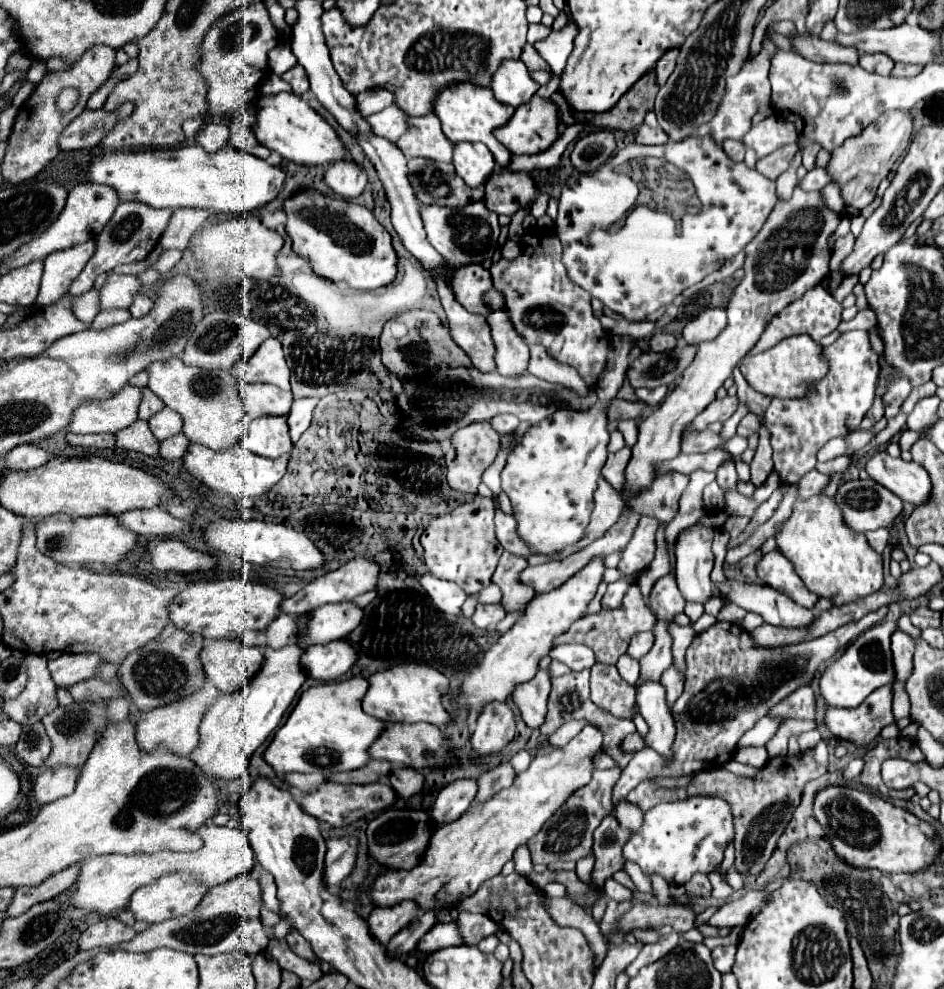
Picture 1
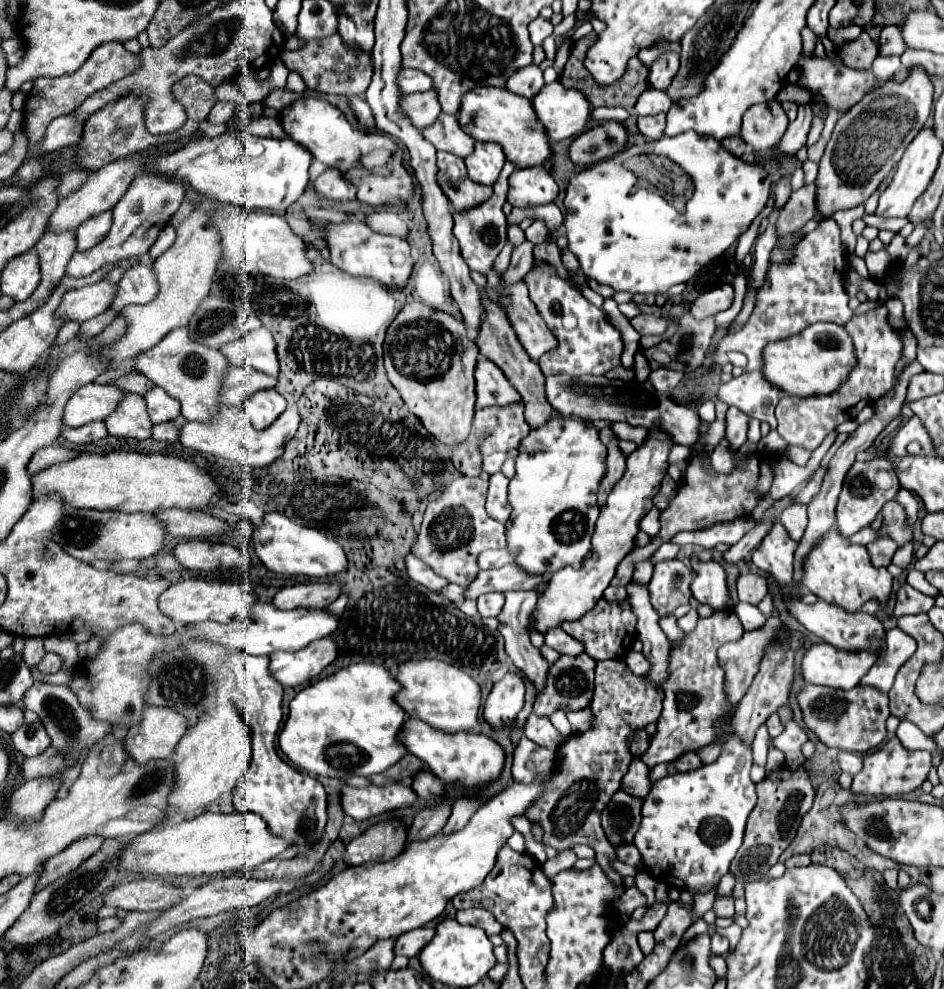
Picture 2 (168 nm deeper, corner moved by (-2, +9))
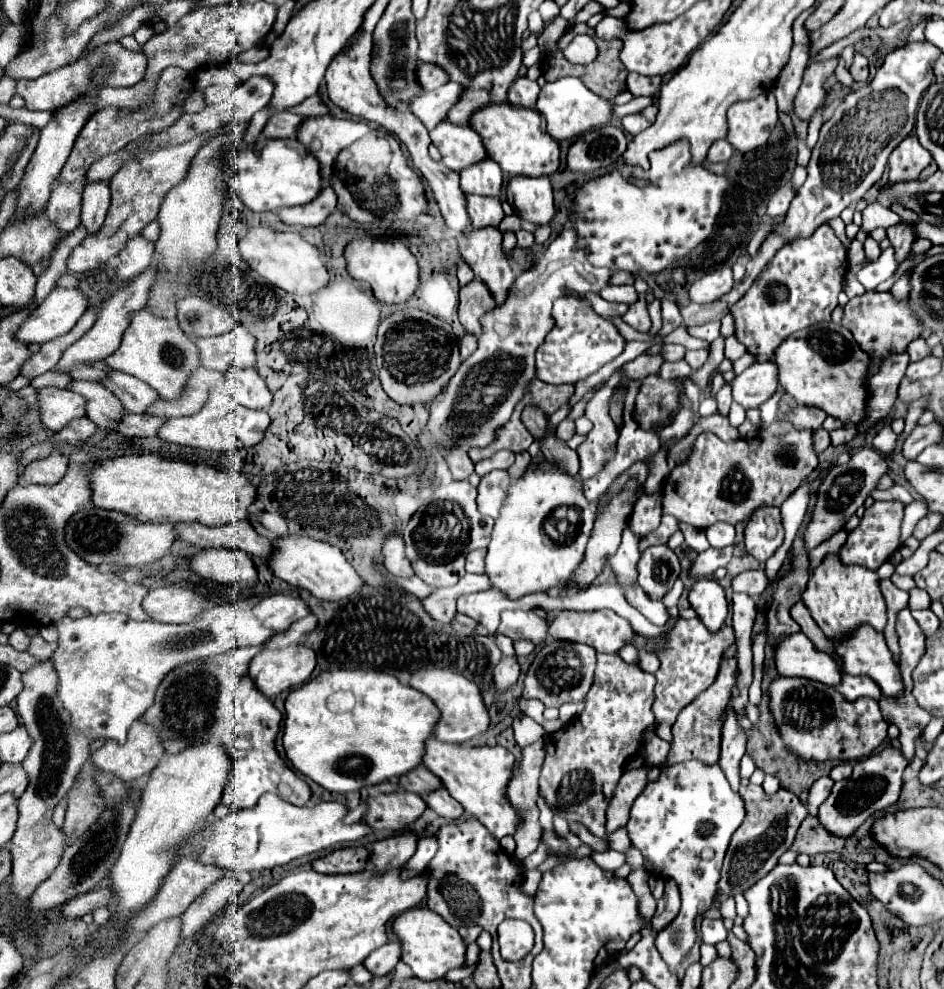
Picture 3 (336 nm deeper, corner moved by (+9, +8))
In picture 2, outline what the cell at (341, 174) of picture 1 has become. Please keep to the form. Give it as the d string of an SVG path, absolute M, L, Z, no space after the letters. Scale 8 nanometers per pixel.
M336 168L324 170L312 182L312 188L318 192L318 198L322 196L332 202L346 202L346 200L352 200L356 194L356 188L348 180L344 180L344 176Z

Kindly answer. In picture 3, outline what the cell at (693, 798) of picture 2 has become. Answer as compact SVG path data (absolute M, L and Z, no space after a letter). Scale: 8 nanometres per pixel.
M699 761L663 767L659 779L649 781L631 807L631 819L627 823L631 843L641 851L643 859L651 863L653 873L673 879L681 893L679 915L655 941L671 969L691 951L697 939L693 921L697 913L709 909L715 897L725 851L743 817L745 803L741 795L729 787L723 769L717 763L707 765Z

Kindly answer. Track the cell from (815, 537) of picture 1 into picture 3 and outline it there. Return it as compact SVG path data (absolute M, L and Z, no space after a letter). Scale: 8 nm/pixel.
M827 553L823 561L811 571L807 589L803 593L803 603L829 639L849 633L859 623L869 623L877 631L883 631L887 623L885 599L879 589L877 571L869 571L861 565L845 565L835 553Z

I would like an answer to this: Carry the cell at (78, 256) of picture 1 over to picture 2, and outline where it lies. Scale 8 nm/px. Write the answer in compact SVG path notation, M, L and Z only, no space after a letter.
M106 210L104 214L96 214L88 218L88 222L82 222L76 230L76 240L78 240L78 250L90 250L94 248L110 230L112 226L112 210Z

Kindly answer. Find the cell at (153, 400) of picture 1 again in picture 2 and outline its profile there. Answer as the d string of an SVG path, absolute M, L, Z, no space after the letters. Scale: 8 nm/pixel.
M138 372L124 374L124 376L116 378L112 384L114 384L114 386L120 386L124 392L134 392L134 394L140 394L140 396L144 396L144 392L154 386L146 376L138 374Z

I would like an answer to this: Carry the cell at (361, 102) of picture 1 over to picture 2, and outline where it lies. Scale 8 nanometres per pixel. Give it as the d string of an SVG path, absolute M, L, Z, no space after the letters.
M402 70L400 80L398 80L400 88L404 94L412 94L412 92L424 92L434 88L432 78L428 78L428 74L424 74L422 70Z

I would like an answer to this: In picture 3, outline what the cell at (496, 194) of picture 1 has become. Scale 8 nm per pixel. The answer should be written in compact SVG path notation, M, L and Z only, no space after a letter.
M511 177L507 181L507 203L519 217L539 225L549 223L555 215L553 191L547 177Z

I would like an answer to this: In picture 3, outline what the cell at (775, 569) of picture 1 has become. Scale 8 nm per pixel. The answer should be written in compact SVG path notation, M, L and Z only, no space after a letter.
M761 507L745 527L745 549L757 561L767 561L783 543L783 527L777 507Z

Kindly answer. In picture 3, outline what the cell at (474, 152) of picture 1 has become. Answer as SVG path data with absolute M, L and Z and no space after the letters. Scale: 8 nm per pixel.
M485 157L483 161L469 165L461 171L463 193L499 197L501 185L503 185L503 171L491 157Z

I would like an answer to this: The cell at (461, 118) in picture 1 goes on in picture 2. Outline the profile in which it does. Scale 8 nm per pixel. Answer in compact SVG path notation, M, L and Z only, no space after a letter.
M480 86L470 90L462 98L462 110L458 114L460 126L468 130L468 134L480 142L496 142L502 146L506 160L516 164L516 168L542 166L548 158L552 158L552 148L544 126L536 118L532 110L532 102L528 98L520 98L518 94L508 92L506 88L490 88Z

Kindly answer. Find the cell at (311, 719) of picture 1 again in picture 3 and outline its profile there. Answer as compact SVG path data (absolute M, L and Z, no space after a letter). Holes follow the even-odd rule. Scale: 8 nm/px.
M335 669L317 675L315 679L293 689L285 699L285 725L283 725L283 749L287 759L297 771L311 777L315 783L329 791L347 793L361 787L371 787L381 781L395 779L411 771L421 763L421 751L425 739L433 735L437 723L437 709L431 699L423 693L401 685L393 675L383 671L365 671L365 669ZM333 693L349 693L355 703L351 709L333 709L329 707L329 697Z

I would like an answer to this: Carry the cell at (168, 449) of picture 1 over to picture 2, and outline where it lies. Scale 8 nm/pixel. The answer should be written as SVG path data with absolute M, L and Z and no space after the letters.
M178 416L170 422L162 422L162 424L154 424L152 426L152 438L154 440L162 440L162 442L176 442L178 440L178 434L180 434L180 428L184 426L184 418Z

